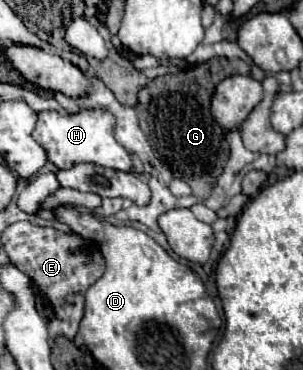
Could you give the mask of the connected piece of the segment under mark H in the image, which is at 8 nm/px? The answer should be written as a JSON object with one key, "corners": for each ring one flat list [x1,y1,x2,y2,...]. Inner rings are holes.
{"corners":[[82,108,80,112,66,114,66,116,54,110,44,110,38,114,34,138,46,148,50,162,60,170,68,170,76,164,92,162,92,164,112,168,118,172,130,172,132,170,130,154,116,140,114,126,116,126,114,114,104,108]]}

